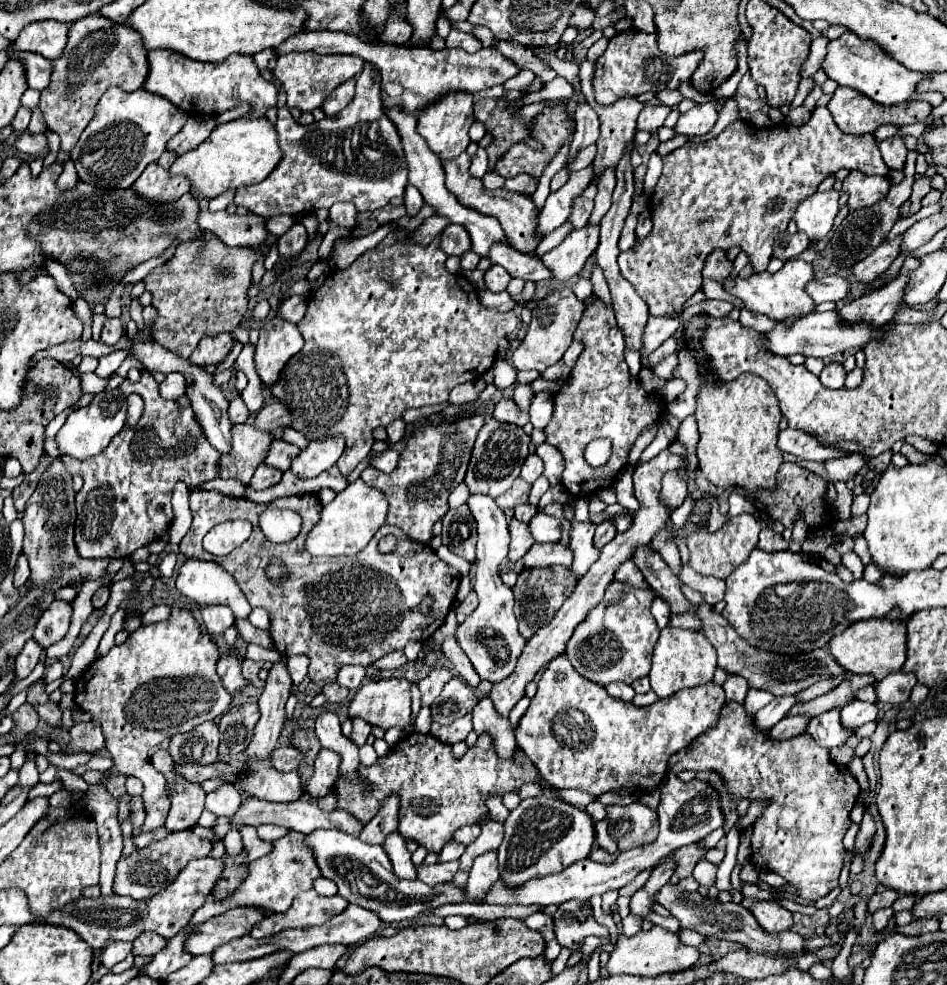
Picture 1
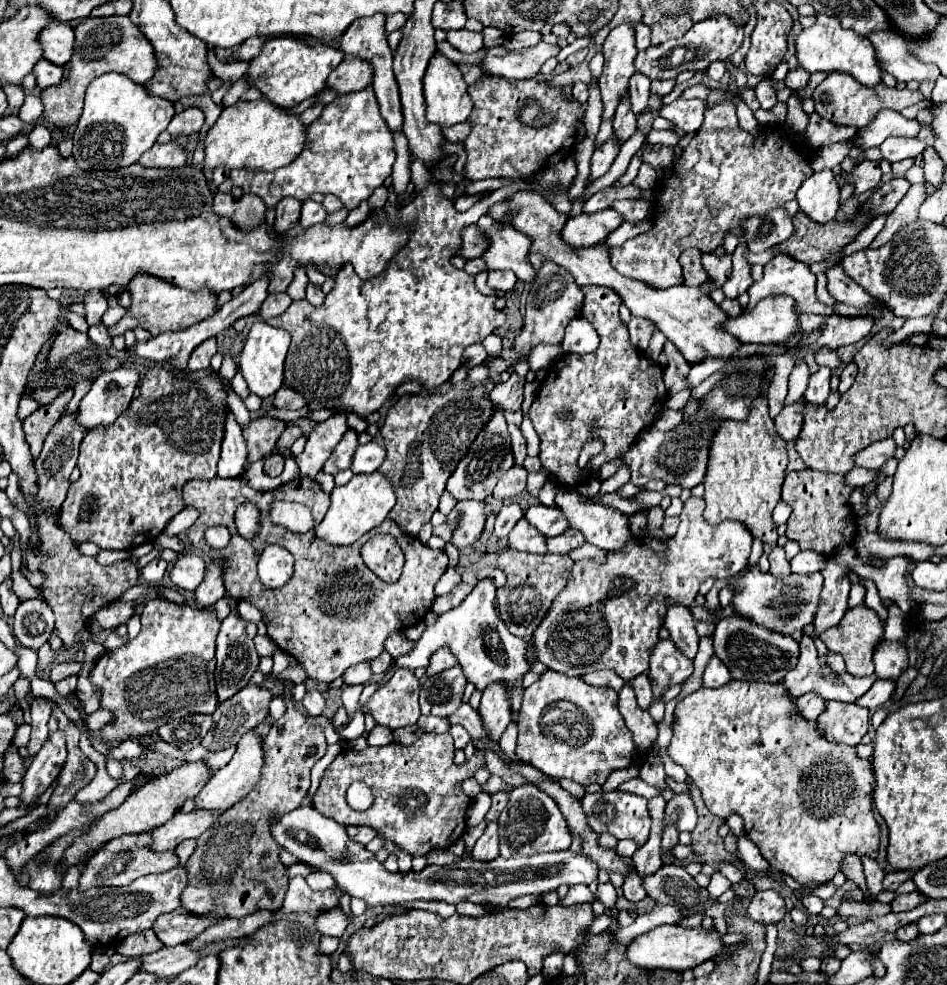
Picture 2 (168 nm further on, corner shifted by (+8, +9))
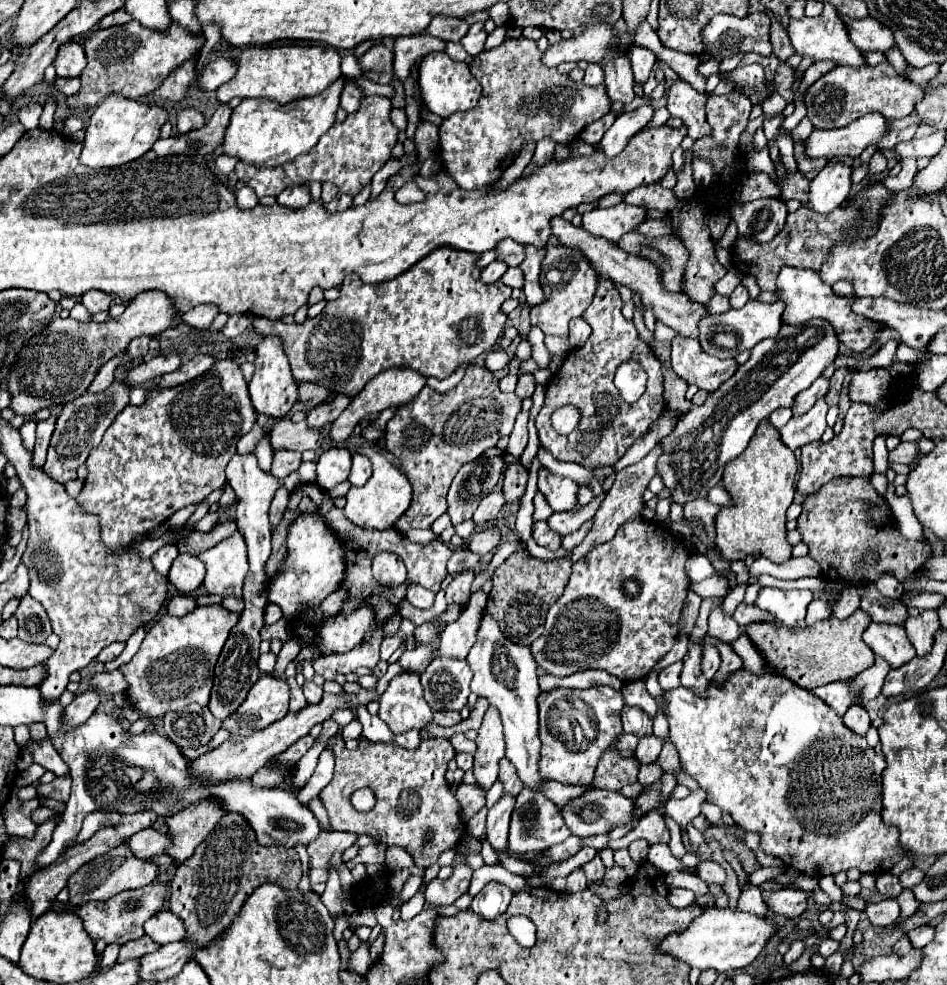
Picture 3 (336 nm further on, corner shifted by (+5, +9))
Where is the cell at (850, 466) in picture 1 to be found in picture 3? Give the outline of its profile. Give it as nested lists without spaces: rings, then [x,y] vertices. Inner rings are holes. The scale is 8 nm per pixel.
[[[901,442],[895,450],[889,452],[889,462],[901,462],[901,464],[909,464],[911,458],[917,454],[917,446],[915,442]]]

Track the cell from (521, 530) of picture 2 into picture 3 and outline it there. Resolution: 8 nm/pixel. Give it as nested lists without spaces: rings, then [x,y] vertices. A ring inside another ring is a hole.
[[[535,522],[533,524],[533,538],[539,546],[545,546],[549,550],[559,550],[561,548],[561,536],[557,532],[553,532],[547,522]]]

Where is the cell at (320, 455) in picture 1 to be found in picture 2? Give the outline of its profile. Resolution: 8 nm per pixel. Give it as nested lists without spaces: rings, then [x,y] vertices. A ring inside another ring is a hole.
[[[338,412],[338,414],[330,416],[328,420],[316,424],[312,434],[308,436],[306,450],[300,456],[296,456],[296,464],[300,466],[300,474],[314,478],[322,470],[324,462],[328,460],[334,446],[342,440],[346,430],[348,430],[346,412]]]

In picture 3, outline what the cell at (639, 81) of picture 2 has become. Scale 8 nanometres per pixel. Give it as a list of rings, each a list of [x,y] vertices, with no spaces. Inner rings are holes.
[[[633,46],[631,52],[629,52],[629,58],[631,58],[631,66],[633,66],[633,74],[635,74],[635,82],[637,84],[645,84],[649,74],[651,74],[651,68],[653,64],[657,62],[655,54],[647,48],[639,48],[639,46]]]

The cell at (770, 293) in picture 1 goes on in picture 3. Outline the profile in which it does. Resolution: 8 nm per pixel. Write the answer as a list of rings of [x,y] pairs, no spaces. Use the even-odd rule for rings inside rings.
[[[783,266],[781,272],[779,272],[779,278],[777,278],[775,294],[787,304],[787,324],[803,324],[803,322],[807,322],[811,318],[825,318],[835,326],[835,330],[839,334],[839,340],[845,342],[853,352],[865,350],[873,342],[875,332],[881,328],[881,324],[871,322],[871,320],[867,320],[863,316],[857,316],[851,310],[851,298],[835,296],[831,286],[823,284],[819,274],[813,272],[813,270]]]

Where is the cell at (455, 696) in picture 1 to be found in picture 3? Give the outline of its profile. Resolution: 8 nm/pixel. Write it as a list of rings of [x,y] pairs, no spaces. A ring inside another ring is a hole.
[[[435,658],[427,672],[421,676],[425,700],[433,712],[461,710],[469,696],[471,670],[465,660]]]

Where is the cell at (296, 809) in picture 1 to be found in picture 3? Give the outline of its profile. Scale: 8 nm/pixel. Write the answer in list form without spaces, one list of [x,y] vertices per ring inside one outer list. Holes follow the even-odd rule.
[[[153,826],[141,830],[139,834],[135,834],[129,840],[129,846],[133,850],[133,854],[137,854],[137,858],[153,858],[159,854],[165,854],[165,850],[171,846],[173,836],[169,832],[161,832]]]

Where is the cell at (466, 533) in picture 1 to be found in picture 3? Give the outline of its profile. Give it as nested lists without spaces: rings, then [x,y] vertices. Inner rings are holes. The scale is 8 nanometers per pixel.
[[[491,492],[491,494],[487,494],[483,500],[481,500],[481,504],[479,504],[479,508],[475,510],[475,514],[473,514],[473,522],[479,526],[479,524],[483,524],[483,522],[491,522],[491,520],[495,520],[497,518],[497,514],[499,514],[499,510],[501,510],[501,494],[503,492]]]

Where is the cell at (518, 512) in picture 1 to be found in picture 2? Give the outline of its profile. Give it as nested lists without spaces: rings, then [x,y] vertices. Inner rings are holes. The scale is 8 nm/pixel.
[[[508,504],[500,510],[498,518],[496,518],[496,526],[494,526],[494,534],[498,538],[506,538],[510,534],[510,530],[516,526],[516,522],[522,518],[522,510],[518,504]]]

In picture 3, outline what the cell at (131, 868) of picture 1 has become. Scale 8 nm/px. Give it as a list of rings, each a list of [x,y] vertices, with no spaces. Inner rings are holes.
[[[121,844],[113,850],[109,850],[107,854],[101,854],[95,860],[87,862],[71,876],[71,880],[67,884],[69,886],[69,902],[73,906],[79,906],[81,902],[87,902],[87,900],[107,900],[107,898],[119,894],[121,890],[131,890],[131,888],[151,884],[157,878],[157,874],[159,874],[157,864],[137,858],[127,844]]]

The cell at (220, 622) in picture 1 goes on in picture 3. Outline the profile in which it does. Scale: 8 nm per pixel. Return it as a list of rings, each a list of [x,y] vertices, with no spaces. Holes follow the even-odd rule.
[[[233,532],[217,546],[203,550],[199,554],[199,560],[207,568],[203,580],[203,588],[207,594],[217,594],[223,598],[243,596],[243,580],[249,570],[249,564],[247,564],[247,548],[239,532]]]

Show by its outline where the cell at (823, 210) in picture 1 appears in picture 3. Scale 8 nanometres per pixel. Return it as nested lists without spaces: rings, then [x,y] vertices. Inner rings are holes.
[[[839,162],[825,166],[811,180],[809,206],[819,214],[831,214],[849,196],[849,190],[851,190],[849,174],[851,174],[851,168]]]

